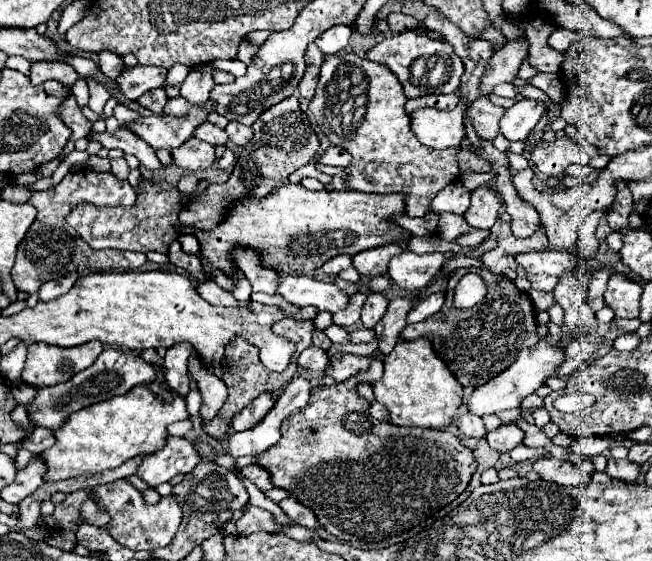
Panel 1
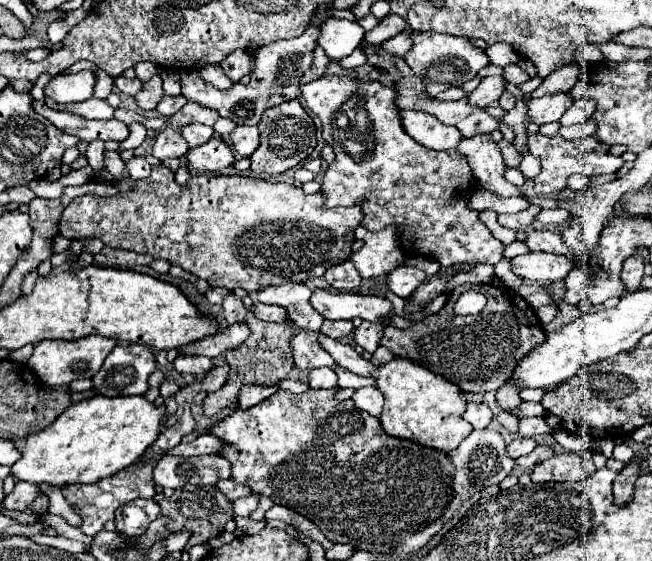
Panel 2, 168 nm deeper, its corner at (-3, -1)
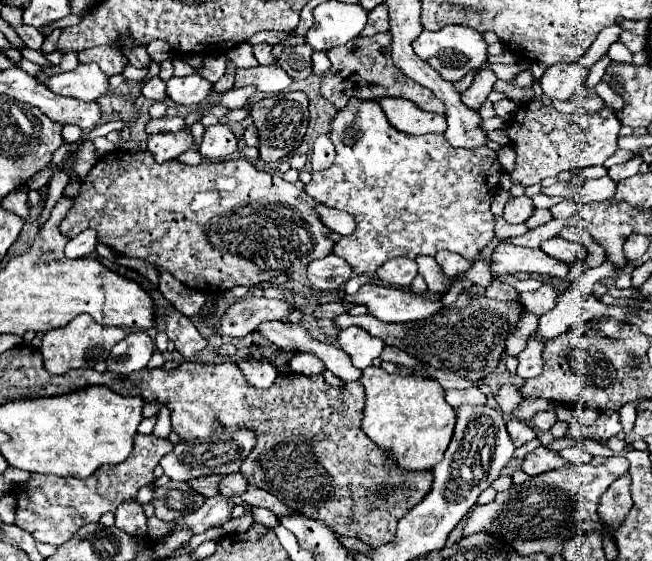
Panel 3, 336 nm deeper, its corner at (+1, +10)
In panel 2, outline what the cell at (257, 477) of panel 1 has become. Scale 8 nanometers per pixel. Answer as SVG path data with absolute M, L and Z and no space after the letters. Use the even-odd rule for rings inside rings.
M233 477L219 481L219 483L217 483L217 487L219 487L219 489L221 489L221 491L231 499L231 501L253 495L253 491L251 491L251 487L249 487L249 485L245 485L245 483L237 483Z

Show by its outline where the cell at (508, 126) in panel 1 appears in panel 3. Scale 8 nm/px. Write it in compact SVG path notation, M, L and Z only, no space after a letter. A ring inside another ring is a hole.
M579 62L553 64L545 70L541 78L543 94L549 96L551 100L569 100L581 88L587 76L589 76L589 70Z

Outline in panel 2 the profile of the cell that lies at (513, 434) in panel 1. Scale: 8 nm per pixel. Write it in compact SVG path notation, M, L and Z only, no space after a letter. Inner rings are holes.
M517 437L513 439L509 445L507 445L507 455L517 459L521 455L529 455L533 449L535 449L535 439L529 439L529 437Z

